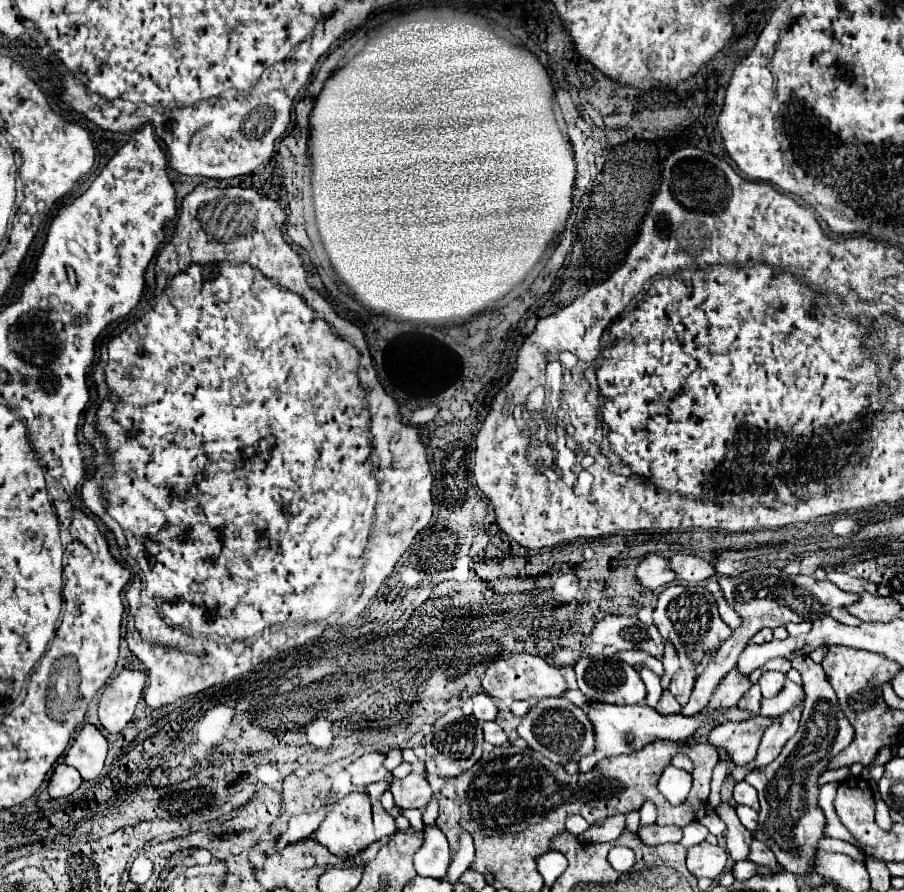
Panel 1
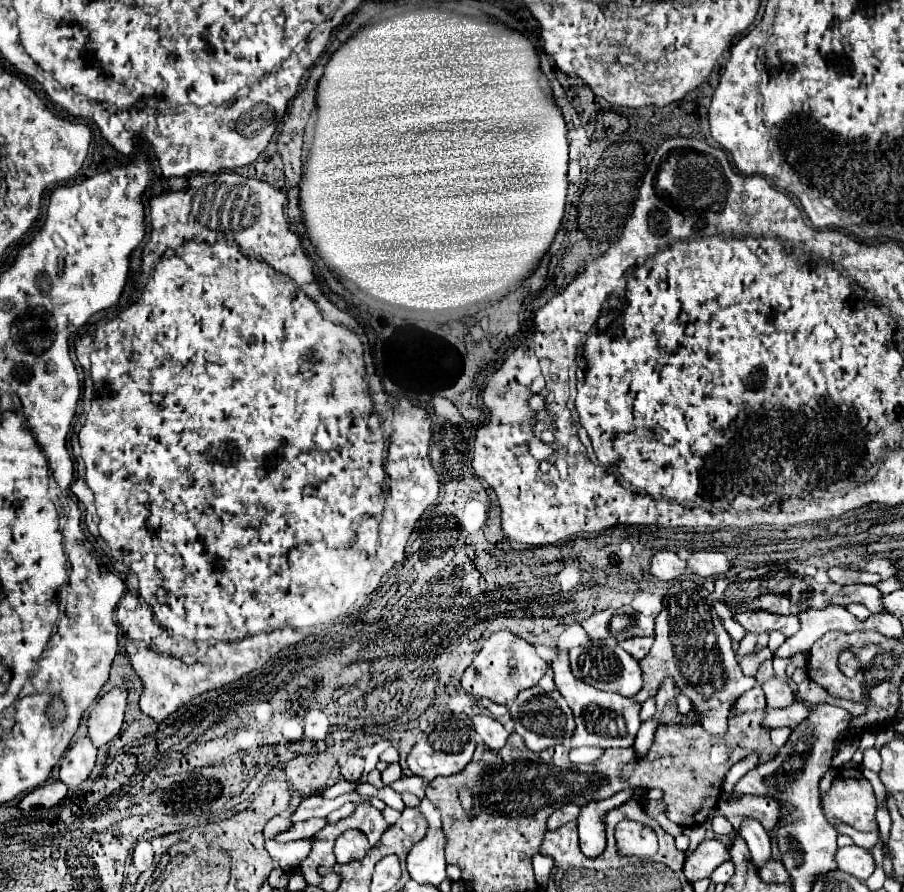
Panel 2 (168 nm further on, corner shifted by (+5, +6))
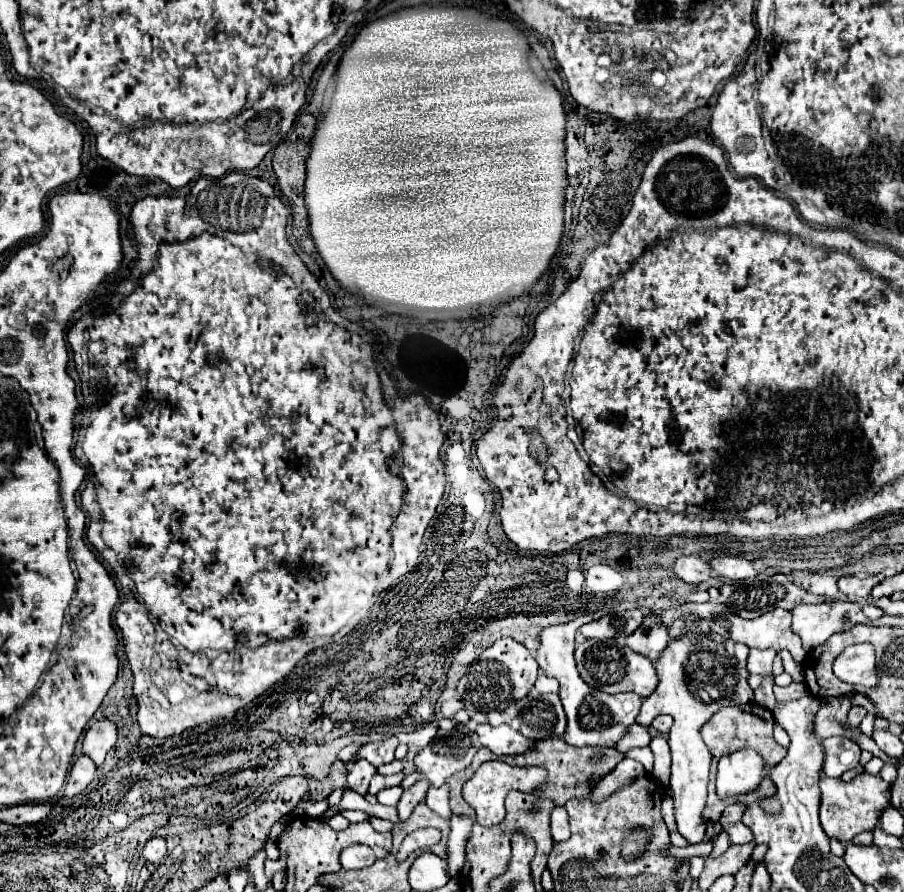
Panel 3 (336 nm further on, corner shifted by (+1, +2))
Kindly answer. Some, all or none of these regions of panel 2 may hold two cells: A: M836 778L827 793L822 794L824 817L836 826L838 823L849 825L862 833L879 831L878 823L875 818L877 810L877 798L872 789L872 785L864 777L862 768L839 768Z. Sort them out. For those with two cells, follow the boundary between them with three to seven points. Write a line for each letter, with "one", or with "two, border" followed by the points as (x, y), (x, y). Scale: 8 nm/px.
A: one

